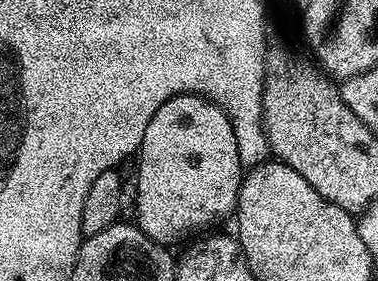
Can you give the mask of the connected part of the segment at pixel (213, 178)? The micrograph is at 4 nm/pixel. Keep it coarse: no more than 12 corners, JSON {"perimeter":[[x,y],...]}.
{"perimeter":[[178,94],[145,128],[134,221],[164,248],[238,207],[223,109]]}

